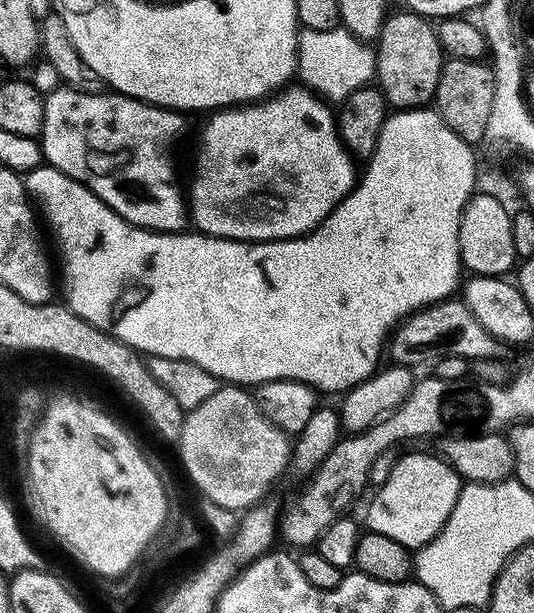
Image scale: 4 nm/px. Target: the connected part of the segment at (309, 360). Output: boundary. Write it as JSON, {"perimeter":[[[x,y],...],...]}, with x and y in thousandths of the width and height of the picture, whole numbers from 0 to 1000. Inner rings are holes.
{"perimeter":[[[794,173],[777,175],[772,181],[738,179],[715,204],[706,241],[687,259],[691,274],[685,276],[684,287],[667,294],[661,310],[646,320],[642,330],[579,382],[566,383],[562,390],[515,390],[509,396],[455,396],[449,390],[406,390],[399,383],[375,380],[303,380],[249,370],[238,361],[230,361],[230,354],[215,349],[193,326],[172,318],[157,300],[90,269],[67,272],[52,281],[43,297],[56,326],[67,333],[73,344],[77,336],[75,349],[81,357],[84,349],[84,357],[107,388],[107,409],[114,414],[110,462],[112,467],[114,462],[122,467],[120,493],[140,512],[155,517],[155,524],[178,530],[187,540],[199,540],[202,546],[212,546],[225,560],[234,560],[258,576],[270,576],[273,581],[296,579],[301,586],[348,586],[348,594],[395,610],[423,626],[487,628],[504,625],[509,618],[551,618],[579,626],[601,641],[644,641],[699,610],[708,597],[706,584],[717,579],[717,568],[736,535],[758,515],[787,507],[790,501],[824,494],[826,489],[843,486],[854,476],[848,475],[854,468],[858,473],[860,457],[867,449],[860,413],[863,343],[888,316],[886,297],[891,292],[895,297],[897,292],[897,269],[893,276],[893,259],[886,254],[886,246],[888,241],[880,235],[871,233],[833,202],[818,178]]]}

